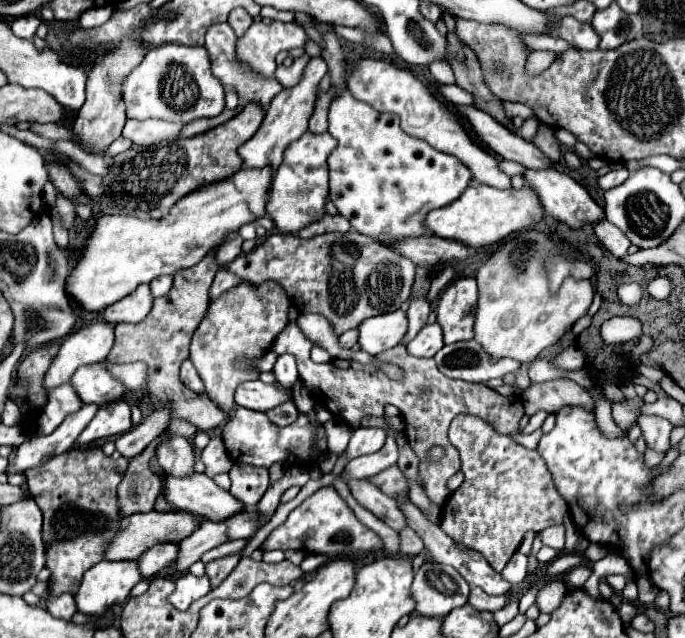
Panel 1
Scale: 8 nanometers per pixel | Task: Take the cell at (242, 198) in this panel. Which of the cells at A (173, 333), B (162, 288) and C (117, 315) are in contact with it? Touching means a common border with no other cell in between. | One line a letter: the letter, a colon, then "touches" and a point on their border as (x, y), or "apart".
A: touches (194, 265)
B: touches (160, 275)
C: touches (125, 296)

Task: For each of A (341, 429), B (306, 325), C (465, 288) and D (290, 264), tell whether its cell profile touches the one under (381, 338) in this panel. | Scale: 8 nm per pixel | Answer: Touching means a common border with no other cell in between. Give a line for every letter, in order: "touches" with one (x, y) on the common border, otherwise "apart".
A: apart
B: touches (367, 352)
C: apart
D: touches (377, 315)

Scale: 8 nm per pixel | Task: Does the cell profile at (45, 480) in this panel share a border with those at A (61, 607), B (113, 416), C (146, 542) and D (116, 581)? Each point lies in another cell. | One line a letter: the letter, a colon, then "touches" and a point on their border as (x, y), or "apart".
A: touches (57, 595)
B: touches (80, 447)
C: touches (114, 537)
D: touches (83, 574)

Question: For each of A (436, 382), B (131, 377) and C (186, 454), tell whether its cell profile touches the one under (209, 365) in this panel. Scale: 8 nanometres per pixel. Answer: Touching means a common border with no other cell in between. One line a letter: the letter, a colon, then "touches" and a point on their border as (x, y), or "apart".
A: touches (277, 334)
B: apart
C: apart

